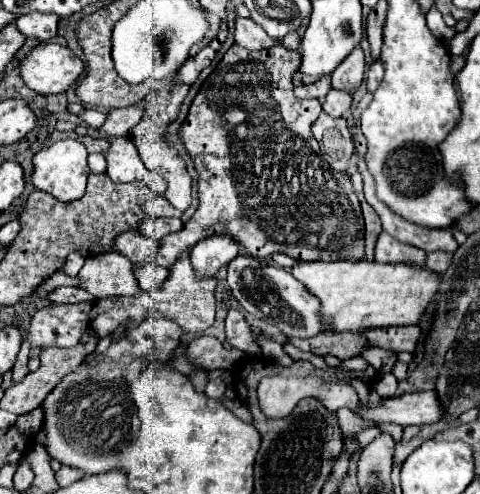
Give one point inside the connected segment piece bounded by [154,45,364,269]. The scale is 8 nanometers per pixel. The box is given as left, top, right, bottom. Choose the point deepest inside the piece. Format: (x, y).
(260, 179)

